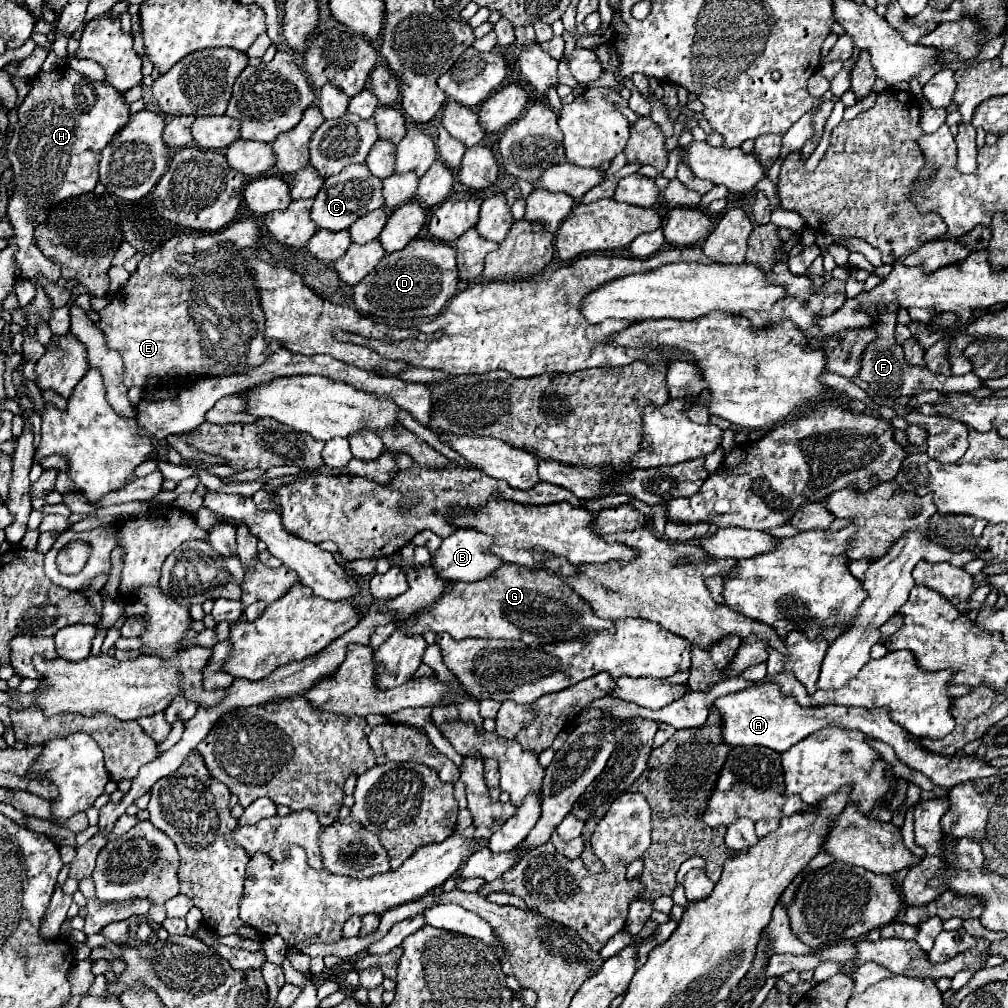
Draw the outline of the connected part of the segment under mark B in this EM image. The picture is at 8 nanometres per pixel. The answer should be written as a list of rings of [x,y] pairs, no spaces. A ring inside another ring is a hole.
[[[460,528],[456,530],[452,536],[444,538],[436,556],[432,556],[432,566],[438,568],[438,576],[442,576],[444,580],[462,580],[462,582],[478,582],[488,578],[492,572],[496,572],[496,568],[504,566],[504,560],[496,554],[490,552],[490,546],[494,544],[492,536],[472,530],[472,528]]]

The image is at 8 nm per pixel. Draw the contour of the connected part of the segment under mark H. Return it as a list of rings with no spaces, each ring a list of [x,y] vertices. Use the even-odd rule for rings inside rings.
[[[72,68],[40,72],[18,108],[18,124],[8,148],[8,160],[14,170],[14,190],[8,204],[8,220],[14,236],[8,240],[18,246],[16,262],[20,276],[36,282],[38,276],[50,282],[60,280],[60,264],[48,260],[34,242],[34,226],[46,224],[46,212],[68,198],[94,190],[98,182],[98,152],[124,128],[130,112],[122,94],[110,84],[94,82]]]

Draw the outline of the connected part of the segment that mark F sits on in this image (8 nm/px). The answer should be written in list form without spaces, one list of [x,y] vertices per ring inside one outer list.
[[[882,304],[880,310],[880,322],[876,324],[878,338],[874,344],[870,344],[864,350],[862,356],[862,368],[860,368],[860,378],[870,384],[870,388],[876,392],[878,398],[900,398],[900,396],[918,396],[926,390],[940,390],[940,392],[970,392],[982,386],[982,380],[974,374],[968,372],[964,376],[942,376],[942,374],[932,374],[926,368],[908,368],[904,364],[904,354],[902,348],[894,340],[894,328],[896,328],[896,304]]]

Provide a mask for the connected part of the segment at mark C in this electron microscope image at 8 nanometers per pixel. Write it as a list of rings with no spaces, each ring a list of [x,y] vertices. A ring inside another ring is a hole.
[[[352,164],[344,168],[342,172],[330,176],[324,180],[318,196],[314,198],[312,206],[312,220],[316,222],[318,228],[326,228],[332,232],[346,230],[352,222],[362,218],[364,214],[382,208],[384,206],[384,196],[382,196],[382,182],[370,174],[366,164]]]

